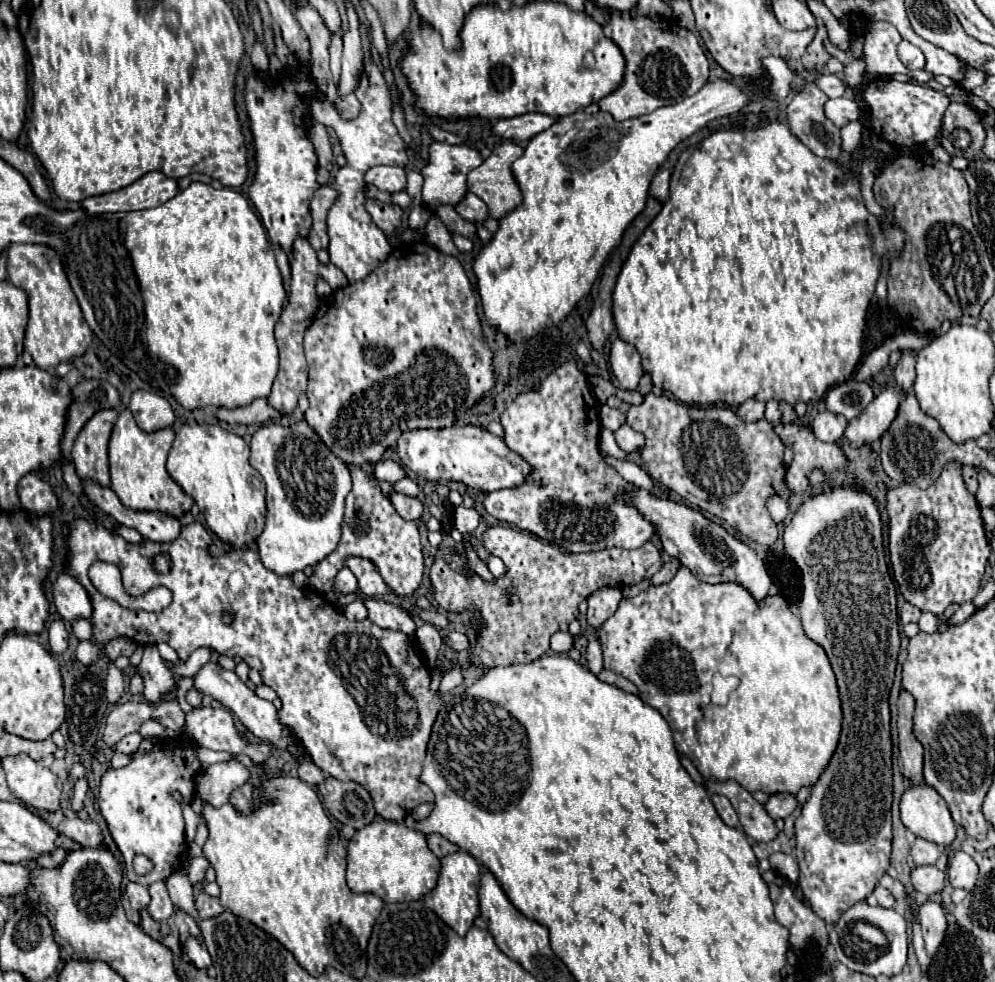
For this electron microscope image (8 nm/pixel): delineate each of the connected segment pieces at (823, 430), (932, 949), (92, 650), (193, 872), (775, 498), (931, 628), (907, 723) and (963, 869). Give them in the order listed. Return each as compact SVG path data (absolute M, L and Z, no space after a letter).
M822 411L812 421L812 431L820 441L834 443L844 435L846 425L848 425L848 421L846 421L844 415L838 415L838 413L832 413L832 411Z
M932 899L924 901L918 909L918 919L920 919L920 925L922 925L926 951L928 951L930 957L934 957L938 953L940 945L942 945L944 931L946 931L946 917L944 917L940 903L936 903Z
M80 641L80 643L78 643L76 657L78 657L80 663L86 663L86 665L88 665L88 663L96 661L98 655L100 655L100 649L98 649L94 643L90 643L90 641Z
M194 857L190 863L190 869L188 869L188 879L192 883L202 883L206 869L208 869L208 859L206 857Z
M772 495L768 499L768 513L772 515L772 519L776 523L782 523L786 519L786 513L788 513L788 505L784 503L784 499L780 495Z
M922 613L918 625L920 625L920 629L922 629L924 633L930 633L930 635L938 631L938 621L936 621L936 617L934 617L932 613Z
M902 689L896 701L898 707L898 767L900 771L916 785L922 783L922 745L912 733L912 713L914 713L914 697Z
M958 851L948 859L948 877L952 887L974 887L976 875L978 865L964 851Z

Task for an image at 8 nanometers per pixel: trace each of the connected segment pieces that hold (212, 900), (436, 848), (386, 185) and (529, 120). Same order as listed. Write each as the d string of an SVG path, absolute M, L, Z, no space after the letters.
M204 891L198 893L196 897L196 909L200 913L200 919L210 919L210 917L216 917L216 915L222 915L226 909L222 907L220 899L218 897L210 897L206 895Z
M428 835L428 847L430 847L430 851L432 851L436 857L446 857L446 855L458 851L456 845L448 843L448 841L446 841L444 837L440 837L440 835Z
M372 167L366 173L366 183L376 185L380 191L396 193L406 189L406 169L404 167Z
M526 113L512 119L500 119L494 123L494 133L514 141L528 141L530 137L550 129L558 119L544 113Z

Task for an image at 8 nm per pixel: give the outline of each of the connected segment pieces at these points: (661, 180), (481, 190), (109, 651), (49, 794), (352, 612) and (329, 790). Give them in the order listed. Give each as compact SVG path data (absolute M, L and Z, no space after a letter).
M660 169L656 173L656 177L652 179L652 187L650 193L658 199L658 201L666 201L668 199L668 183L670 183L670 171L668 169Z
M502 143L480 167L468 175L468 191L472 181L472 193L486 203L488 213L494 219L502 219L522 203L520 189L510 173L512 161L516 161L520 155L522 147Z
M120 637L120 639L110 639L108 643L102 645L102 651L106 657L110 659L116 659L118 655L132 655L134 649L136 649L138 643L134 643L132 639L126 639L126 637Z
M26 753L2 759L2 767L6 771L10 791L20 801L38 811L60 809L62 783L50 769L46 769Z
M355 600L345 607L344 615L351 621L361 621L368 617L368 612L362 600Z
M326 777L324 783L318 785L318 793L322 795L328 813L344 825L360 829L376 819L372 797L360 783Z

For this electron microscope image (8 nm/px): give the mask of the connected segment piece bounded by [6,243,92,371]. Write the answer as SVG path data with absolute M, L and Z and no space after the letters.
M14 243L6 251L8 279L28 293L30 321L26 327L24 349L32 355L36 367L44 371L56 369L64 361L82 357L92 345L92 331L80 311L76 295L64 275L62 263L50 247Z

